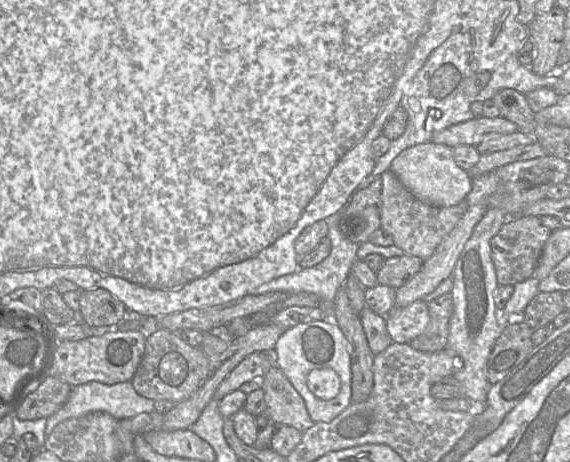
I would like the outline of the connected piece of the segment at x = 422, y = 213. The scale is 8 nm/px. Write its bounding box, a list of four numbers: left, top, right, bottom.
[380,170,468,260]

